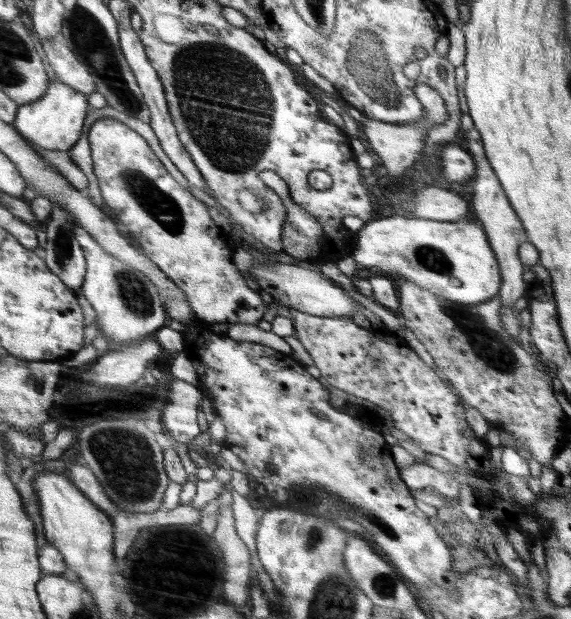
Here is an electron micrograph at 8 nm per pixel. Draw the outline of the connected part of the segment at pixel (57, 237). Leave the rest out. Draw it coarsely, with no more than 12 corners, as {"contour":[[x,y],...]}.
{"contour":[[52,201],[46,266],[76,295],[86,276],[77,225]]}

